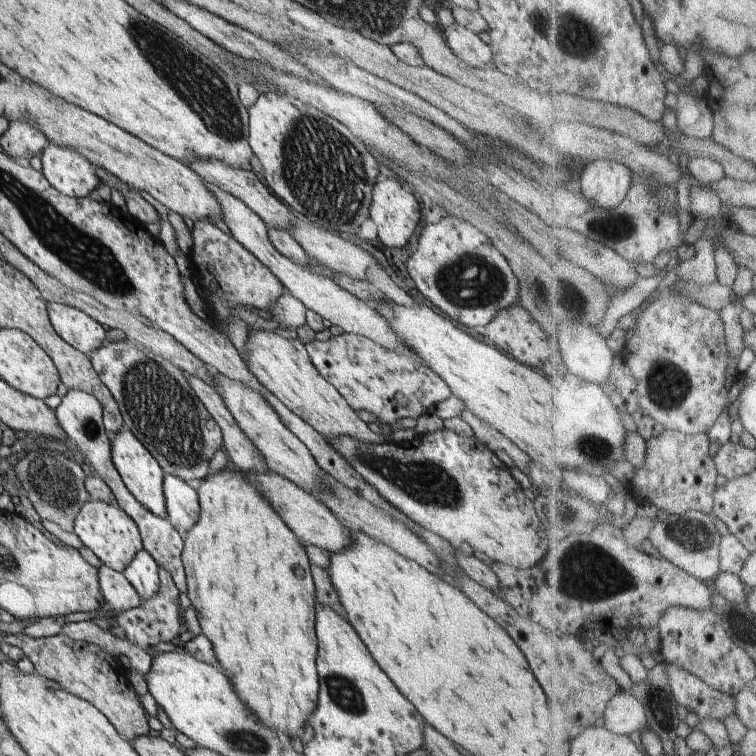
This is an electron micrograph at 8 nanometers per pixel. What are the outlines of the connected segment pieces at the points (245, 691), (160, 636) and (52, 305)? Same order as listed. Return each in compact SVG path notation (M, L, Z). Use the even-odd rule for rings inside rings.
M221 470L204 478L198 488L201 517L187 532L181 554L187 595L197 610L202 632L214 646L214 656L230 674L234 692L264 726L284 732L292 740L317 709L316 589L304 544L243 473Z
M158 566L160 568L158 592L151 599L142 600L142 604L132 610L111 615L116 620L116 625L122 625L125 629L125 638L144 650L158 644L158 642L174 641L183 630L183 624L181 624L182 608L178 603L178 587L174 584L171 574L162 566Z
M50 301L47 313L58 336L80 352L90 354L108 341L109 330L73 306Z

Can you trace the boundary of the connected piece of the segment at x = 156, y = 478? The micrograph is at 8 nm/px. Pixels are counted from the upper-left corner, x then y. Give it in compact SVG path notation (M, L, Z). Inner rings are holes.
M122 428L115 434L115 437L111 440L111 455L116 470L125 482L127 489L133 494L133 497L156 516L167 518L163 491L165 472L148 452L148 449L132 434L130 429Z

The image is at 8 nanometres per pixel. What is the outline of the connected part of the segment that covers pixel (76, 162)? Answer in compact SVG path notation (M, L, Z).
M48 144L41 153L41 173L63 195L88 197L101 184L95 166L76 151Z

